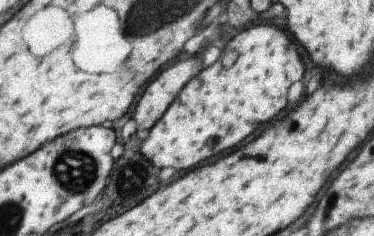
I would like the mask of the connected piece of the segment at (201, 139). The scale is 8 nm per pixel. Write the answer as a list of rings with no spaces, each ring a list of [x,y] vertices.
[[[253,25],[249,29],[243,29],[225,45],[223,53],[235,53],[235,57],[225,55],[225,59],[221,57],[211,67],[205,67],[203,71],[196,73],[173,99],[163,117],[149,130],[149,136],[142,143],[140,150],[155,167],[163,169],[171,165],[177,171],[191,169],[207,161],[221,149],[239,143],[251,131],[263,127],[265,121],[273,121],[285,109],[289,87],[297,83],[305,71],[297,45],[283,29],[273,25]]]

